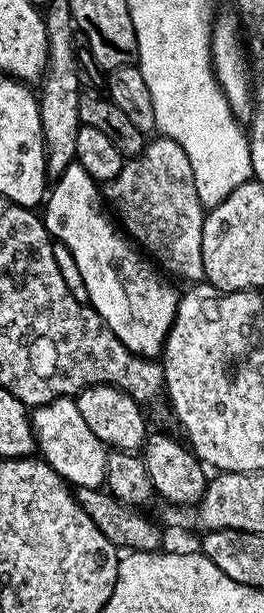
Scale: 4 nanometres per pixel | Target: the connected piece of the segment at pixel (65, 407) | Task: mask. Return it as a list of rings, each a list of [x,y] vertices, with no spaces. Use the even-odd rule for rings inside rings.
[[[62,398],[53,400],[49,404],[38,404],[32,409],[33,437],[37,440],[40,455],[59,473],[62,480],[68,482],[74,489],[79,487],[91,487],[100,489],[105,482],[105,457],[107,449],[105,445],[91,434],[87,422],[79,415],[79,406],[76,399]]]

